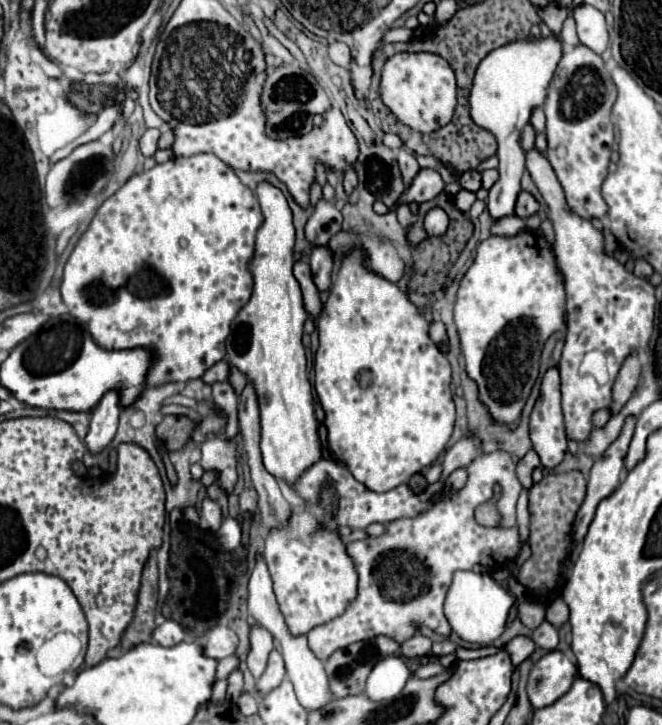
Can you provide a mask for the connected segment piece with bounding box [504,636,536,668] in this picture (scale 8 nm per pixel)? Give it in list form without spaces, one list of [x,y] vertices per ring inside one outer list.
[[[524,636],[515,637],[504,646],[504,650],[510,655],[515,668],[526,660],[534,652],[535,648],[534,642]]]

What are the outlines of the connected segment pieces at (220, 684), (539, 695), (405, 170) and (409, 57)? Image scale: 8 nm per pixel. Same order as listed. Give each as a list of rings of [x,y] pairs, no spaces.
[[[227,679],[216,681],[212,687],[211,701],[220,703],[225,700],[226,690],[228,686]]]
[[[560,651],[546,653],[534,663],[528,677],[528,697],[534,709],[542,709],[558,701],[572,685],[576,677],[574,663]]]
[[[402,147],[402,149],[398,151],[398,165],[400,165],[400,171],[402,171],[402,175],[404,175],[404,185],[410,185],[410,181],[414,179],[414,175],[416,175],[418,169],[420,169],[420,165],[418,165],[418,161],[416,161],[416,155],[410,153],[406,147]]]
[[[398,53],[382,69],[380,95],[384,105],[408,127],[420,133],[432,133],[444,127],[456,107],[456,79],[452,67],[432,53]]]

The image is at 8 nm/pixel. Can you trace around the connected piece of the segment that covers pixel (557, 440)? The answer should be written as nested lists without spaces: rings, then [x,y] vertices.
[[[548,369],[542,381],[540,399],[530,415],[530,439],[542,467],[554,469],[566,455],[564,419],[560,407],[560,377],[558,369]]]

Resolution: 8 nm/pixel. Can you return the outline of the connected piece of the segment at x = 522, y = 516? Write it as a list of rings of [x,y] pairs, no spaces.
[[[523,489],[520,493],[518,503],[518,529],[520,529],[520,535],[522,535],[522,543],[528,539],[528,490]]]

